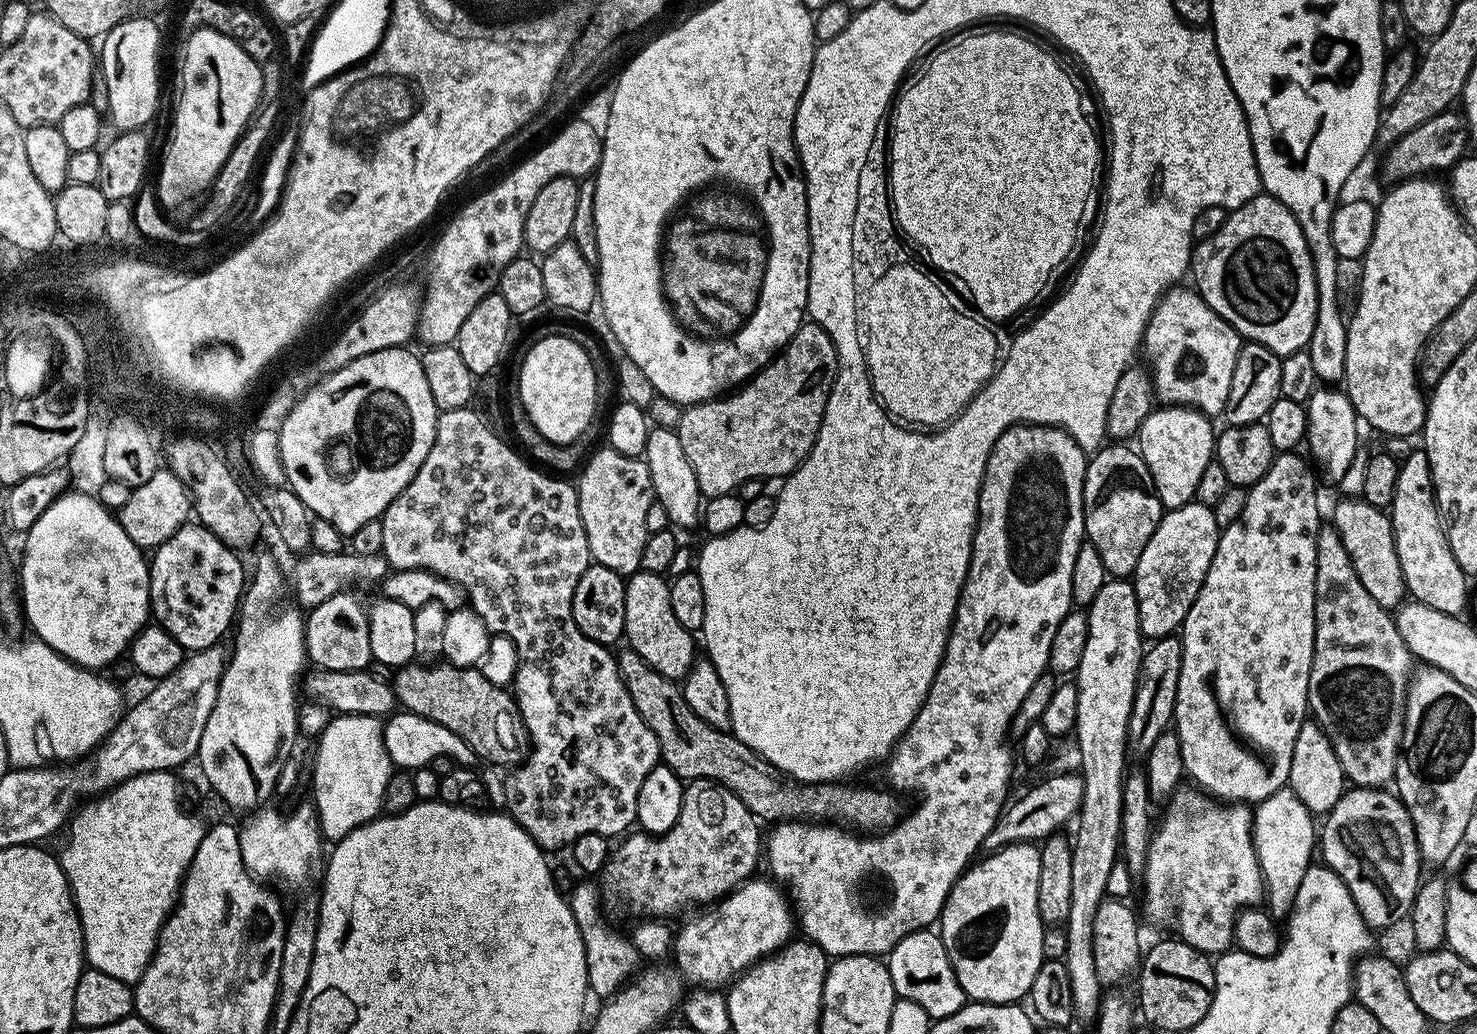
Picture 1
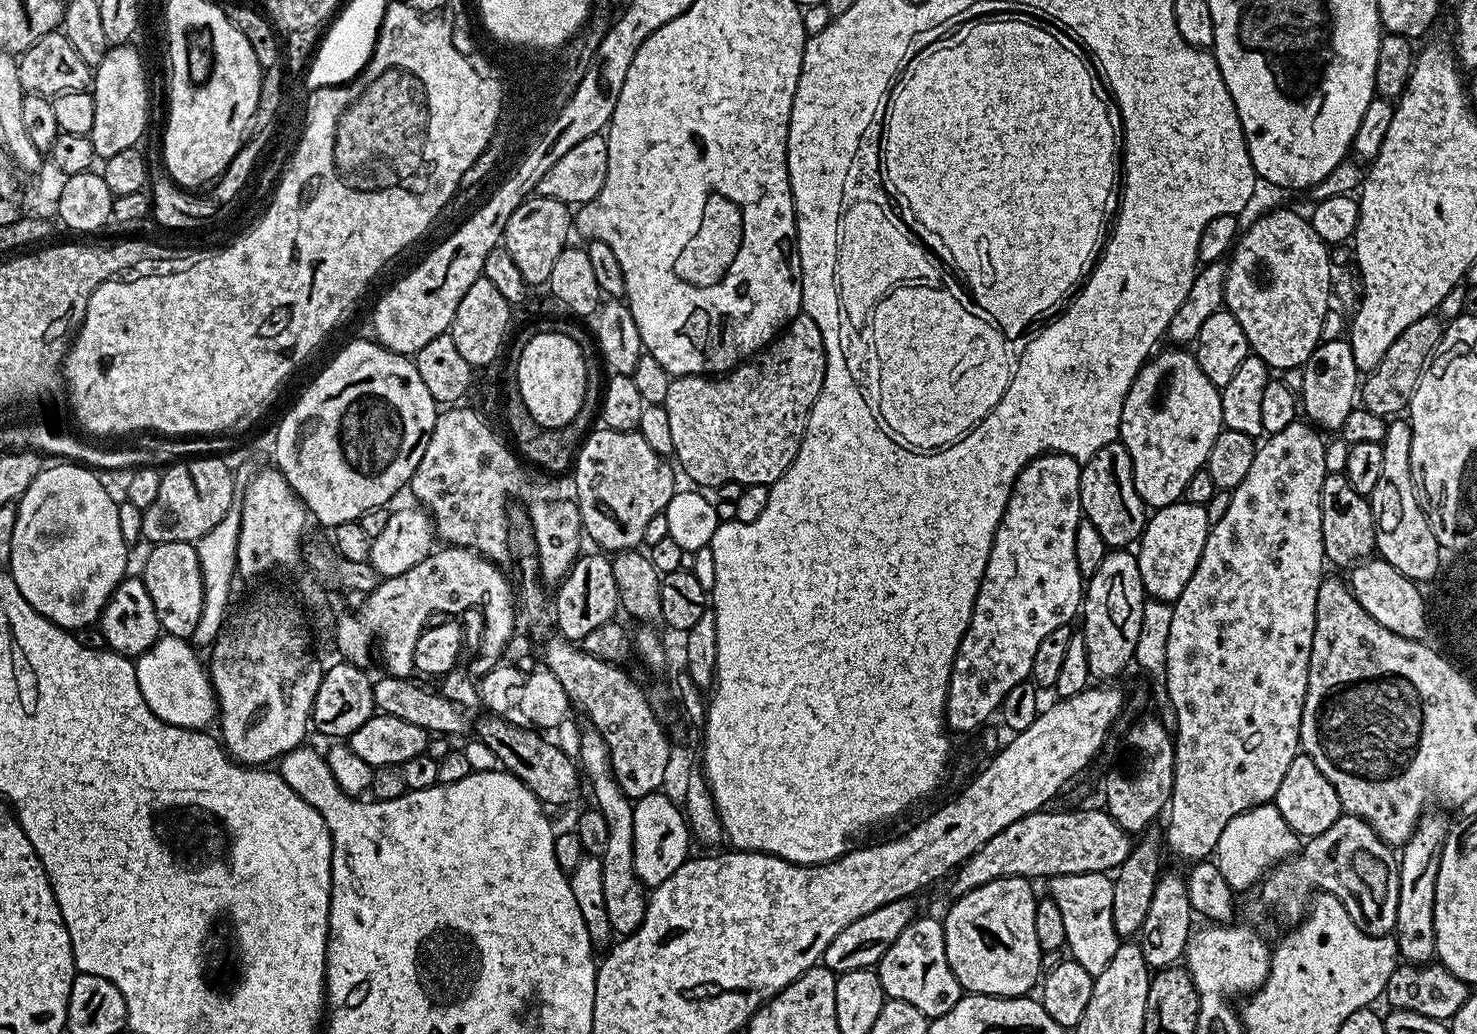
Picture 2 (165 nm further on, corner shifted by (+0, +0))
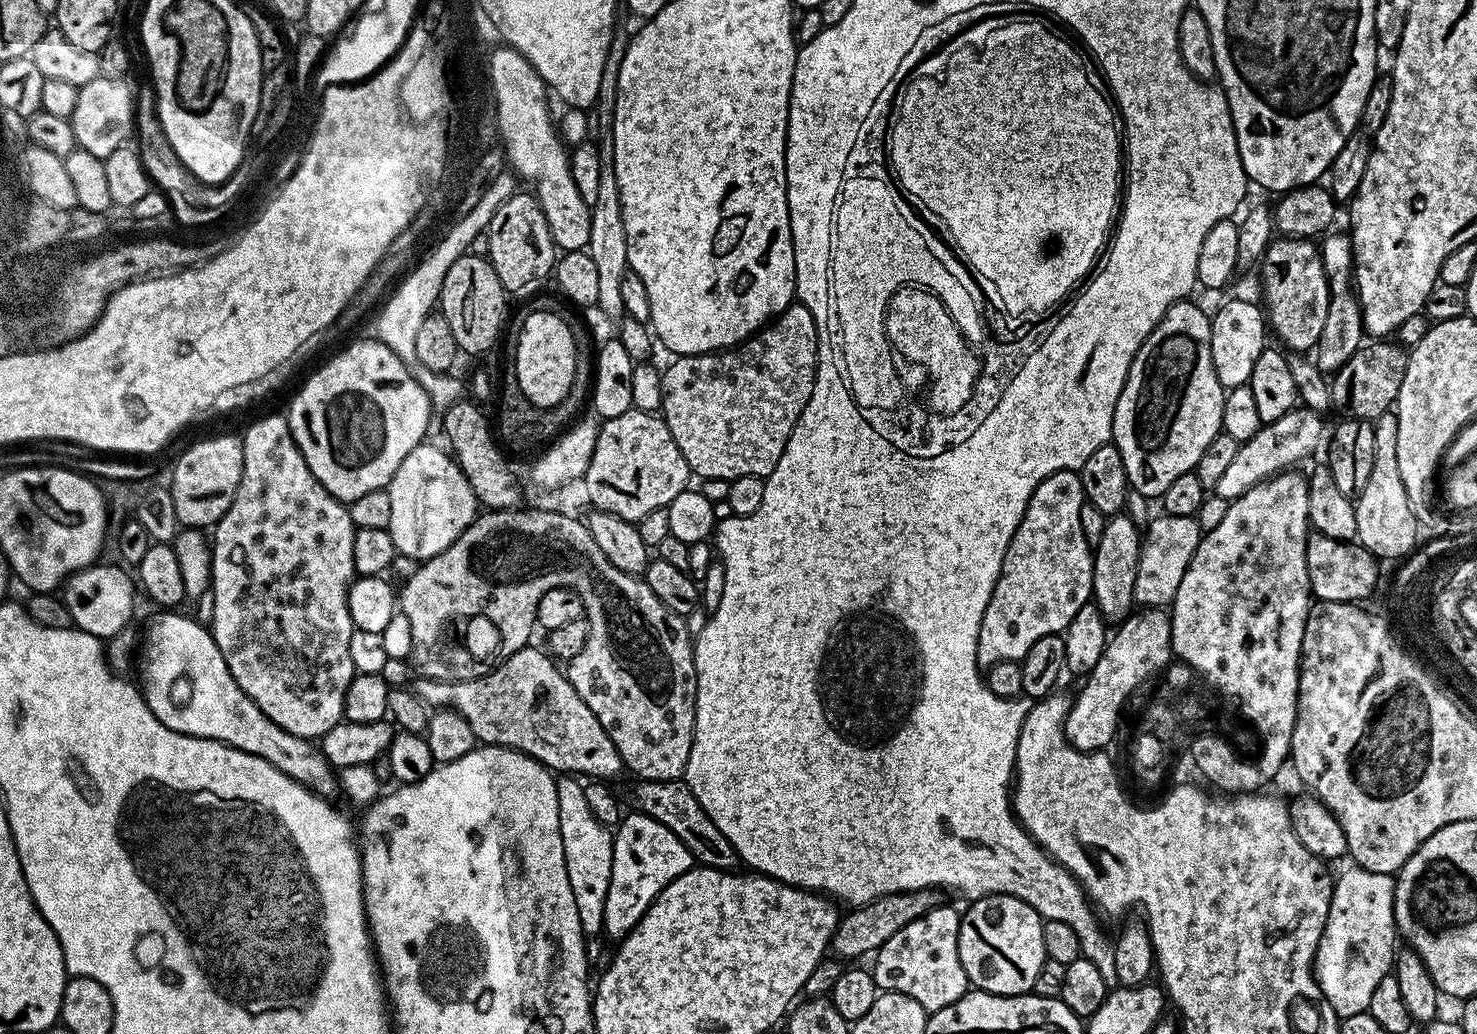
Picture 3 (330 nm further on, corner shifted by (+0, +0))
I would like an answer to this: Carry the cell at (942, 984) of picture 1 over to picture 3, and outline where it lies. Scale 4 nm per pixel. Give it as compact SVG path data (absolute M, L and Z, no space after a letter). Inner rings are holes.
M941 906L914 918L910 926L902 926L890 942L875 953L876 965L871 965L872 977L880 992L897 992L914 998L925 1013L931 1014L958 1002L969 991L966 970L962 970L962 958L958 954L958 930L961 913Z

